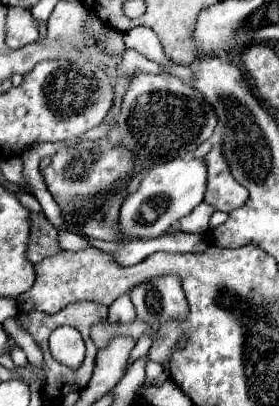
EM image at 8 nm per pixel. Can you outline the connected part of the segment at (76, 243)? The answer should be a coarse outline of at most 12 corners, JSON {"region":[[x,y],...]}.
{"region":[[68,230],[59,232],[62,249],[79,251],[91,246]]}

